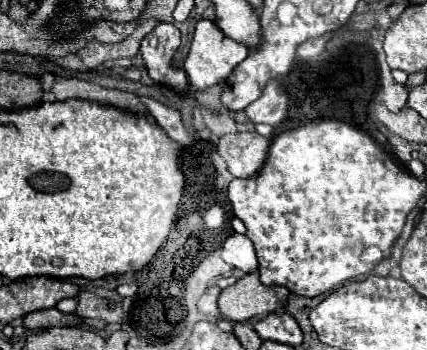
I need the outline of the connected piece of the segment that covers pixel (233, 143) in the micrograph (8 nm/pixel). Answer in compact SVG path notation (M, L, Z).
M234 132L216 140L218 154L236 178L250 178L266 162L270 140L256 132Z

